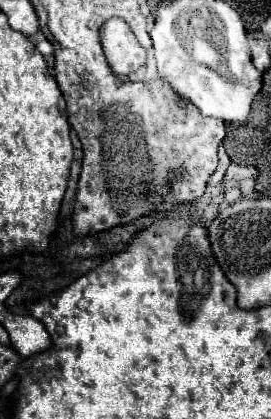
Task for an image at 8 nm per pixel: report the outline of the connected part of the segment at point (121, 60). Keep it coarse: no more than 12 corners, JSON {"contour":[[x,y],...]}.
{"contour":[[123,19],[103,23],[101,43],[115,75],[145,65],[147,53]]}

